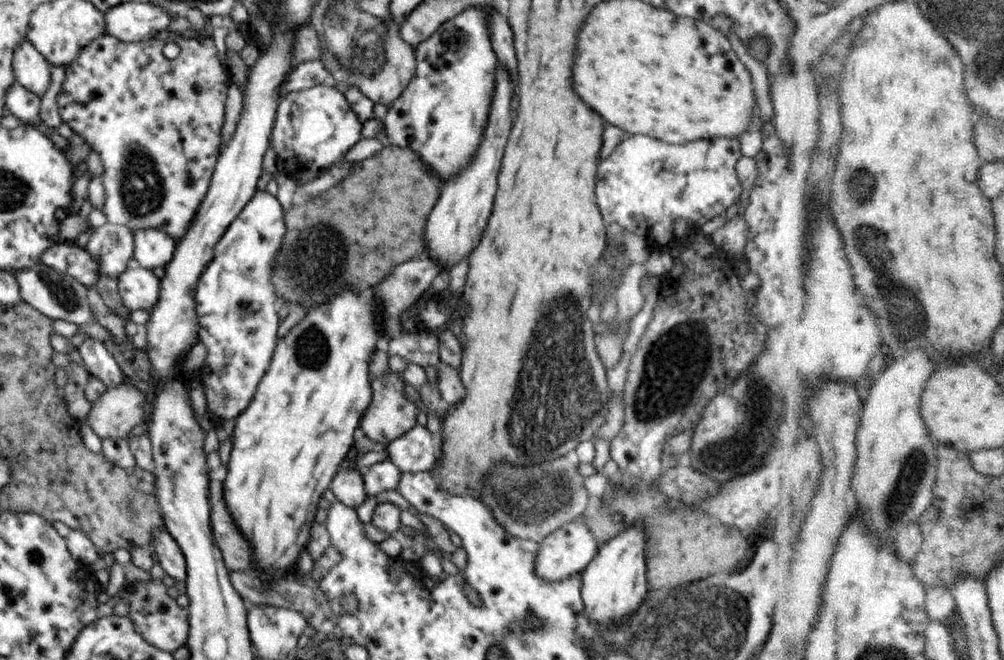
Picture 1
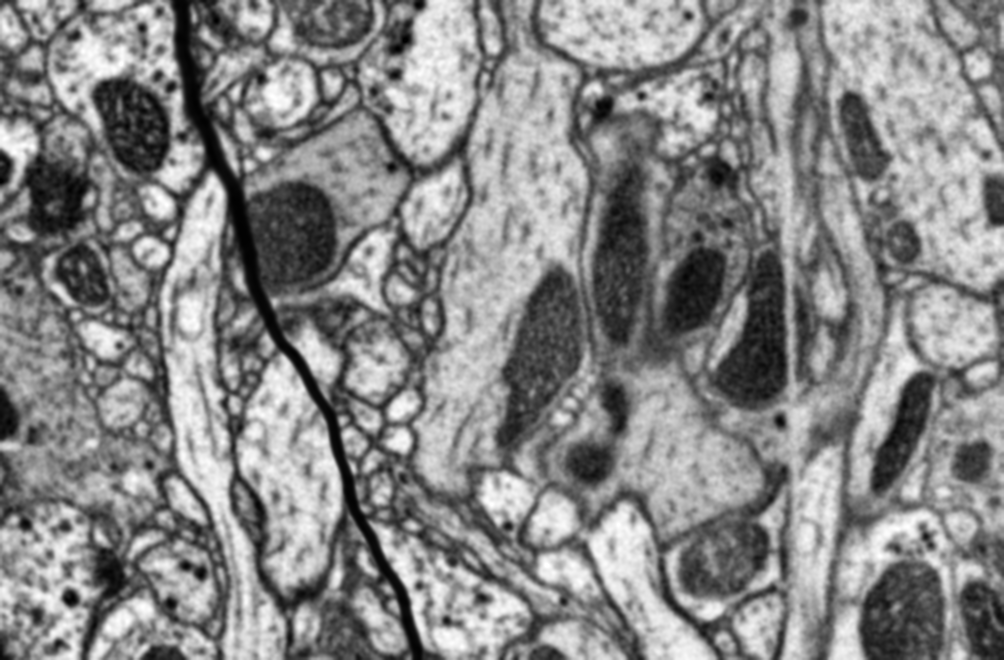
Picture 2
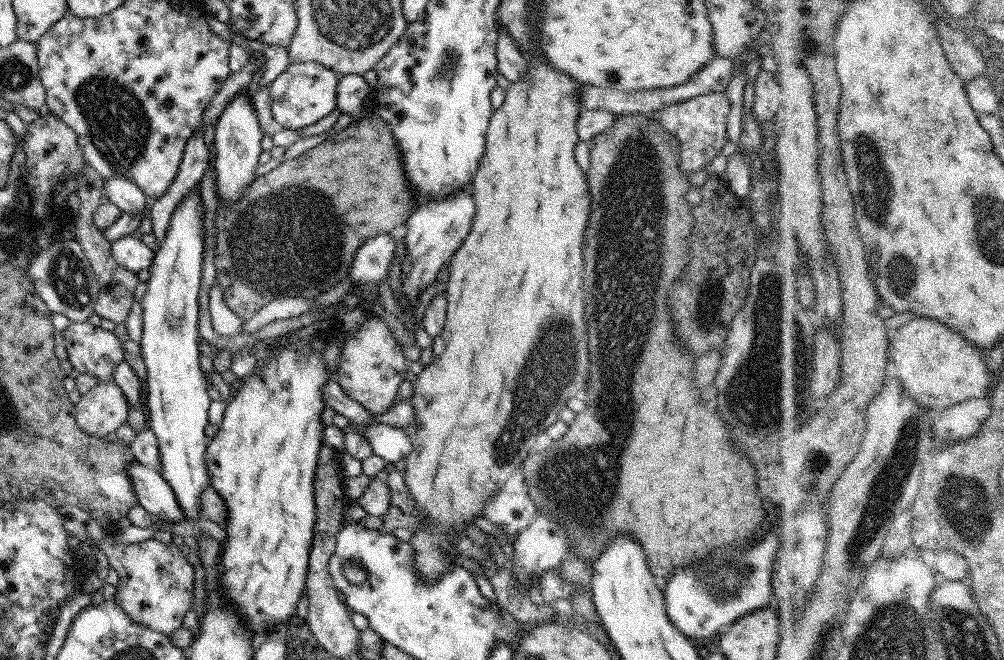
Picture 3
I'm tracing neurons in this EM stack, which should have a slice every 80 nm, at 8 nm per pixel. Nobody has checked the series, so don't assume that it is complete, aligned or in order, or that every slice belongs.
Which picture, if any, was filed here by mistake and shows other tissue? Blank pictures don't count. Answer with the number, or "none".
none

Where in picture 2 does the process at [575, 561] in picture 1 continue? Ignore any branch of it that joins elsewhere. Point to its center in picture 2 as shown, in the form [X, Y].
[557, 518]

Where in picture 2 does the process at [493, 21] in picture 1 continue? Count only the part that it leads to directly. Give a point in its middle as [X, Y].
[492, 28]

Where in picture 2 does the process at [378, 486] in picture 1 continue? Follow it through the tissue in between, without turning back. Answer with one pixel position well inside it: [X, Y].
[371, 419]

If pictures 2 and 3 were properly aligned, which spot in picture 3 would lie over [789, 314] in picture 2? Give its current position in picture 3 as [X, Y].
[787, 342]

